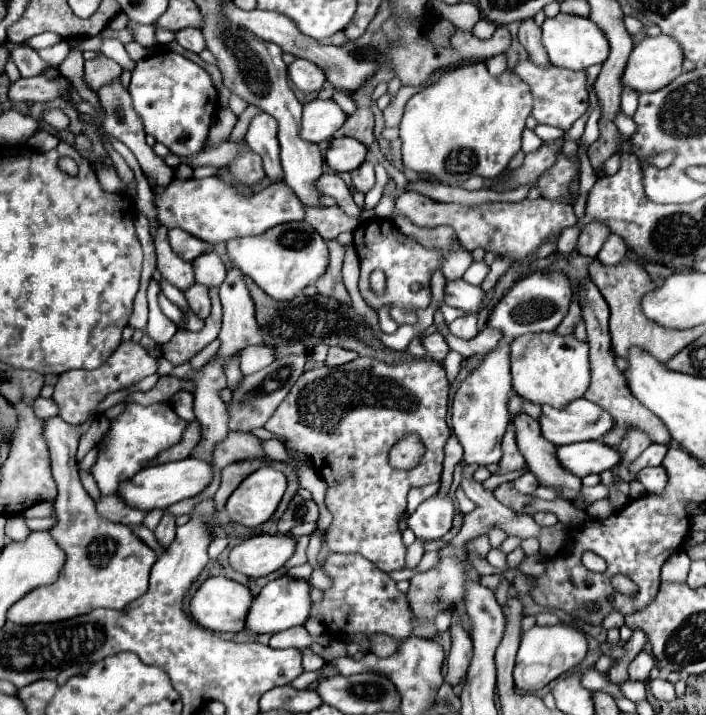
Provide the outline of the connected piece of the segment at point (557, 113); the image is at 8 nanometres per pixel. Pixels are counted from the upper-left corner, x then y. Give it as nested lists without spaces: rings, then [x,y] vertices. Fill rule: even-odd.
[[[528,57],[522,59],[516,67],[514,73],[530,85],[532,97],[534,97],[534,109],[532,115],[538,123],[558,127],[562,131],[568,131],[576,119],[580,119],[586,109],[588,109],[588,89],[586,89],[586,71],[570,71],[562,69],[556,65],[540,67],[532,63]]]

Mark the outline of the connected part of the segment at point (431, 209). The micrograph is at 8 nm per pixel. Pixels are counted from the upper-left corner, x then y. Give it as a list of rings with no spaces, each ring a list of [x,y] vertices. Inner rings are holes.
[[[408,191],[396,199],[396,209],[416,227],[450,225],[468,251],[482,247],[484,251],[494,251],[502,257],[510,257],[512,261],[522,261],[524,257],[532,255],[548,237],[556,237],[562,233],[562,229],[576,225],[572,205],[566,201],[548,201],[542,197],[520,203],[484,203],[478,207],[462,207],[438,203],[420,193]]]

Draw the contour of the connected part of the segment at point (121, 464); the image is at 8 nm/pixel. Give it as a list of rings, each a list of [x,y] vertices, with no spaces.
[[[130,403],[126,411],[110,423],[110,429],[106,433],[108,443],[98,453],[96,465],[92,469],[92,475],[100,487],[102,495],[114,495],[122,481],[136,475],[144,461],[156,457],[162,449],[168,449],[180,441],[180,433],[184,433],[184,425],[188,425],[184,419],[180,419],[174,409],[170,409],[168,403],[156,403],[156,405],[136,405]]]

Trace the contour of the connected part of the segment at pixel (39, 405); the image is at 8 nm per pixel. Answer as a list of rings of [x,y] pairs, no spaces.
[[[38,397],[38,399],[34,401],[32,409],[34,409],[36,417],[40,417],[40,419],[48,419],[48,417],[54,417],[54,415],[58,413],[54,401],[52,401],[52,399],[44,399],[44,397]]]

